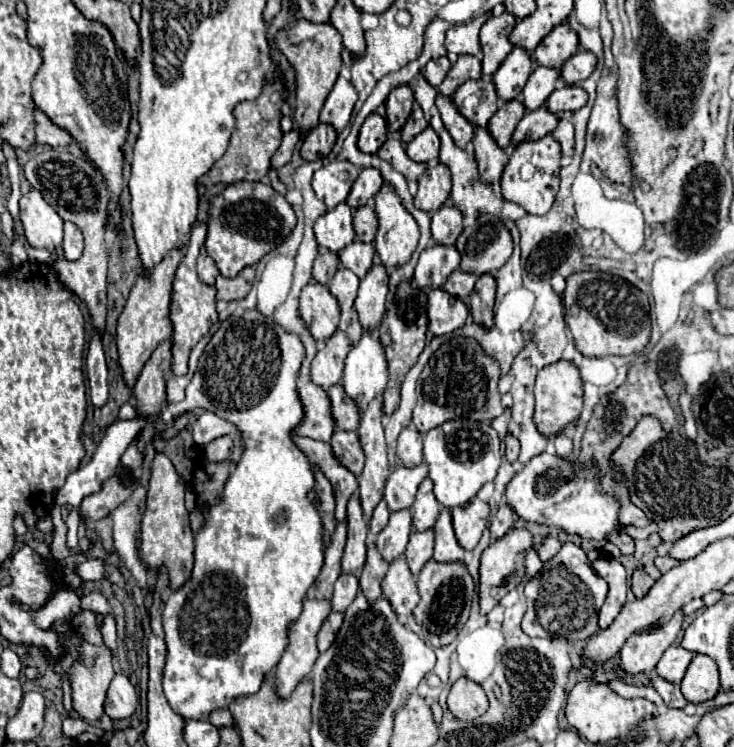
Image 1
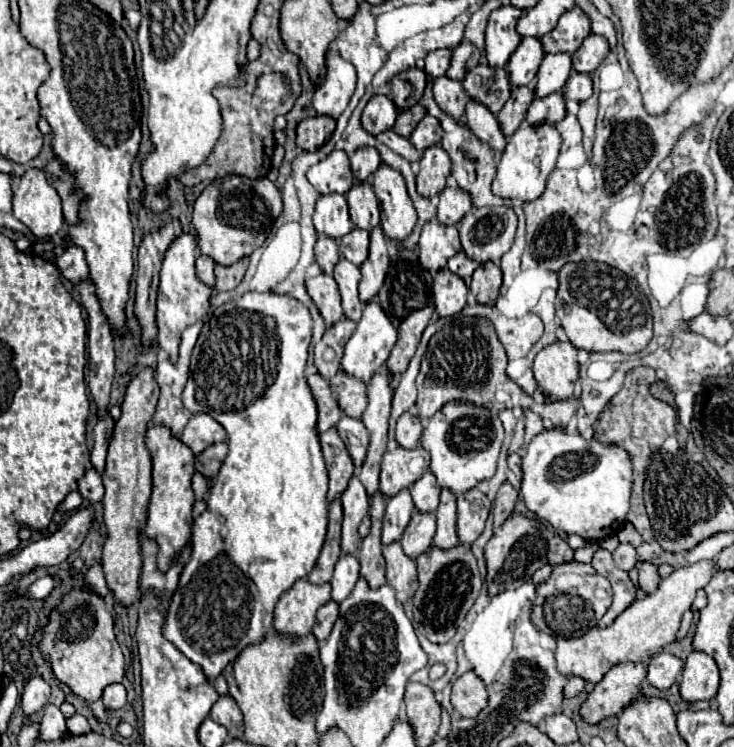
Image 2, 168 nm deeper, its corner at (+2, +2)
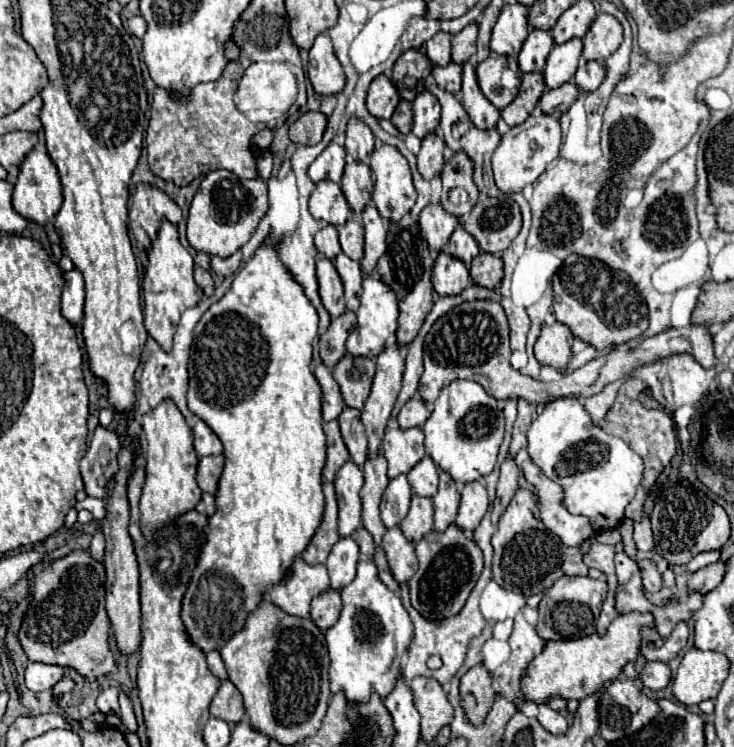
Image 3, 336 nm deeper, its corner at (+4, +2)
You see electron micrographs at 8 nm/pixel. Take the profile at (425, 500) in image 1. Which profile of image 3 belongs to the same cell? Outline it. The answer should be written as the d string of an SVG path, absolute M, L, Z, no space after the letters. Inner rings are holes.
M430 455L420 459L410 471L408 471L408 483L412 485L412 491L420 497L434 497L438 491L438 467L432 461Z

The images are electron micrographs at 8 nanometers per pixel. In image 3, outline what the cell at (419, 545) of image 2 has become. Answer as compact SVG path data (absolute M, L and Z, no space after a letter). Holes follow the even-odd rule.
M412 495L408 515L402 519L400 527L404 535L412 541L420 541L434 523L434 511L432 511L432 499L424 499L418 495Z

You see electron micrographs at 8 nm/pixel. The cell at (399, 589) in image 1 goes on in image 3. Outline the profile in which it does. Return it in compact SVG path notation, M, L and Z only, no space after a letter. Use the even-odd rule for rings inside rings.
M392 527L382 537L382 549L390 563L390 571L398 583L408 581L416 573L414 543L404 537L400 527Z

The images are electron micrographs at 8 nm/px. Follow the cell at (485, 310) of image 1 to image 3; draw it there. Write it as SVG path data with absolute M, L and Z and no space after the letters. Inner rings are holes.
M480 253L472 261L470 275L474 283L488 289L496 289L504 277L504 263L500 257L494 257L490 253Z

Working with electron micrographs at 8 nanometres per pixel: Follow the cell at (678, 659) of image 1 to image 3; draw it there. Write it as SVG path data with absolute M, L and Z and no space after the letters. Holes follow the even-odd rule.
M648 661L644 665L644 673L642 673L642 683L644 687L648 687L650 691L660 691L670 683L670 667L666 663L656 663L656 661Z

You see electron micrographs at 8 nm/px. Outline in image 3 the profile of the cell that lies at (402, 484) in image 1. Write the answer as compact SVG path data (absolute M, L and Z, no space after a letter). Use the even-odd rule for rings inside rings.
M420 427L410 429L386 429L382 451L388 461L388 477L408 473L426 453L424 453L424 433Z

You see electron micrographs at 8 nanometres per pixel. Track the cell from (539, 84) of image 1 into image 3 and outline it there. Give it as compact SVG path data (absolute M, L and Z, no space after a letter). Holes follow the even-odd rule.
M570 39L568 43L556 45L546 61L544 69L544 81L550 89L556 89L564 83L568 83L578 67L582 55L582 39Z

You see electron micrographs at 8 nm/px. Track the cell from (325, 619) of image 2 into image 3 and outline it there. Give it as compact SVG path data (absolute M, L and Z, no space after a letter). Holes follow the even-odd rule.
M328 589L328 591L324 591L312 599L310 617L322 631L326 631L340 617L340 607L342 607L340 591Z

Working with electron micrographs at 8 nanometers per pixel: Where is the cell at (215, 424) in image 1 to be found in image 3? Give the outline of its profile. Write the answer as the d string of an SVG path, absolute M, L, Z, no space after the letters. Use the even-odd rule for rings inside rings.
M196 421L196 425L192 427L192 433L194 433L194 447L196 447L198 457L222 453L220 439L214 435L214 431L204 421Z

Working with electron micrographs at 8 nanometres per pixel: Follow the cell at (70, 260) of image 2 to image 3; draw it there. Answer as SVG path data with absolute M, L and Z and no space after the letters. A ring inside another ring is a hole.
M78 269L64 273L64 289L62 289L62 315L76 327L82 319L82 305L84 305L84 279Z

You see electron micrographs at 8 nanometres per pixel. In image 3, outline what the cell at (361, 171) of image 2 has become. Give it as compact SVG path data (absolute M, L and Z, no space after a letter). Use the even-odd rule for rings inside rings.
M352 117L346 125L346 153L356 161L366 161L374 149L374 135L366 123Z

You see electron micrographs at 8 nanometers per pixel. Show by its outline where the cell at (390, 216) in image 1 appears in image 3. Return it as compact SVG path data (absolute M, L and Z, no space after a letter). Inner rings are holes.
M378 143L372 151L372 155L368 157L368 165L370 165L370 169L374 171L374 177L376 177L374 193L372 193L376 209L380 211L380 215L384 219L400 221L412 209L412 205L416 201L416 189L412 185L412 173L410 173L406 157L396 147L386 145L386 143Z

